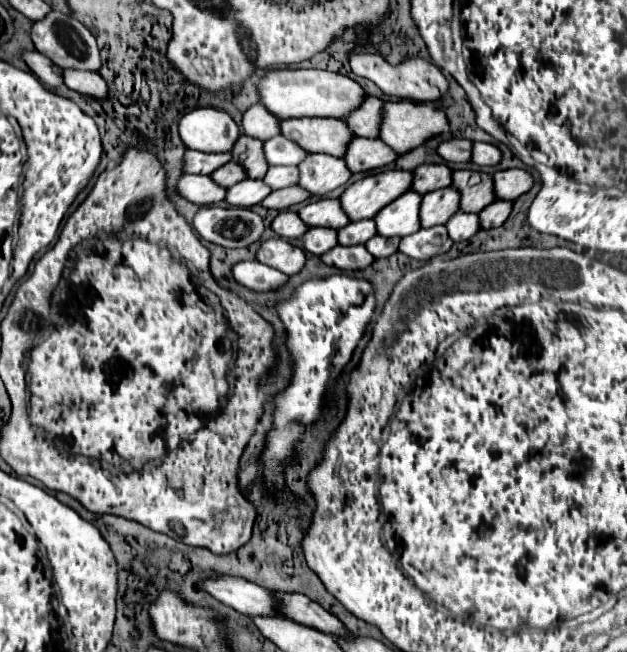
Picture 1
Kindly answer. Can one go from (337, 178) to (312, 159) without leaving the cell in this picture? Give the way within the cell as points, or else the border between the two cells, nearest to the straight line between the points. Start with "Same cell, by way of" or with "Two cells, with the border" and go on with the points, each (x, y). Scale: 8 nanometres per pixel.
Same cell, by way of (321, 176)

